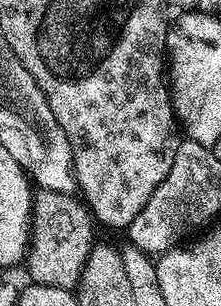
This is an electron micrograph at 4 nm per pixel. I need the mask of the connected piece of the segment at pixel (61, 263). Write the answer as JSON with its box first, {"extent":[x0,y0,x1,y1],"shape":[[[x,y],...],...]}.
{"extent":[26,191,94,290],"shape":[[[40,191],[35,194],[32,206],[32,235],[26,254],[26,266],[33,282],[46,287],[75,290],[87,259],[94,248],[92,225],[94,219],[79,200],[62,193]]]}

